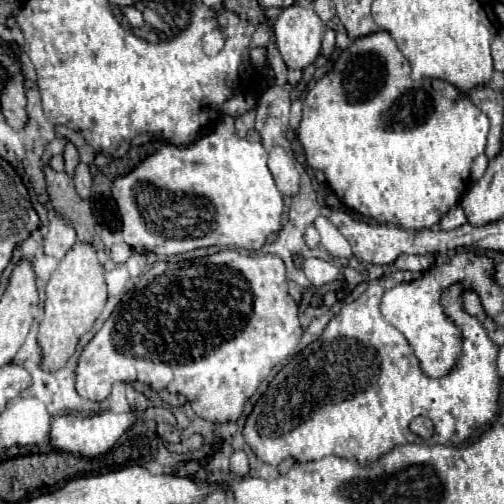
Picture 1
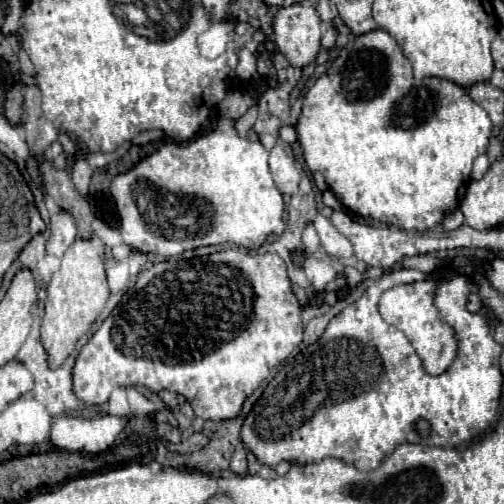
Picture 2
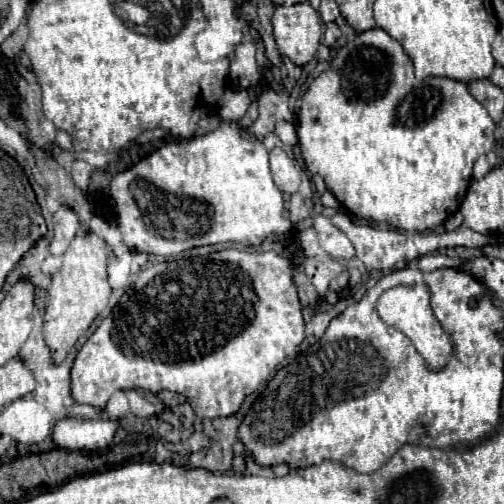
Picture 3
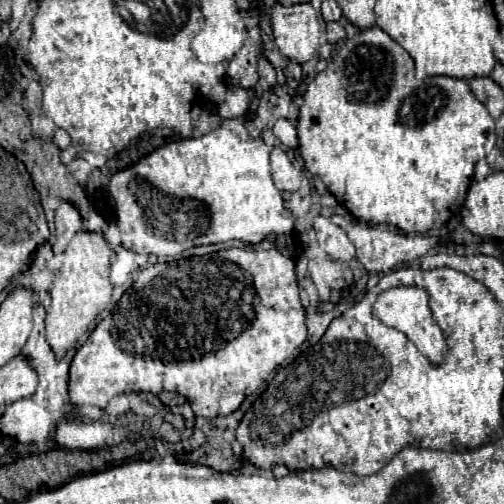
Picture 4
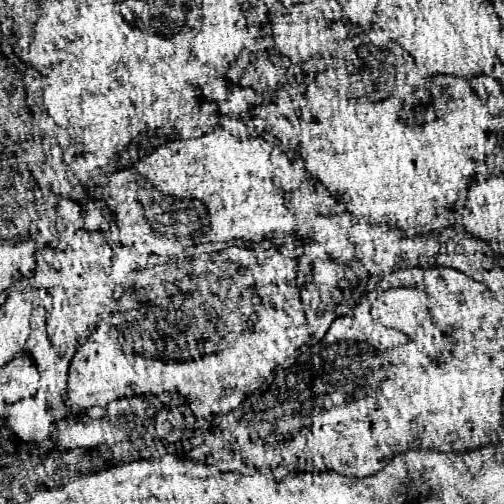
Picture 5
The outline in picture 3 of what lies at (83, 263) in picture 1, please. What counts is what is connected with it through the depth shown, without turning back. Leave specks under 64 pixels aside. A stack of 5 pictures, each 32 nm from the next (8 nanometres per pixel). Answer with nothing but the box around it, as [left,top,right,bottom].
[44,232,112,364]

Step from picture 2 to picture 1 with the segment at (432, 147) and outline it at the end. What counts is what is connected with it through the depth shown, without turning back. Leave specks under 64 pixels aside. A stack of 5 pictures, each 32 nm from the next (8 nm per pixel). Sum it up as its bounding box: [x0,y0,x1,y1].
[296,30,490,230]

